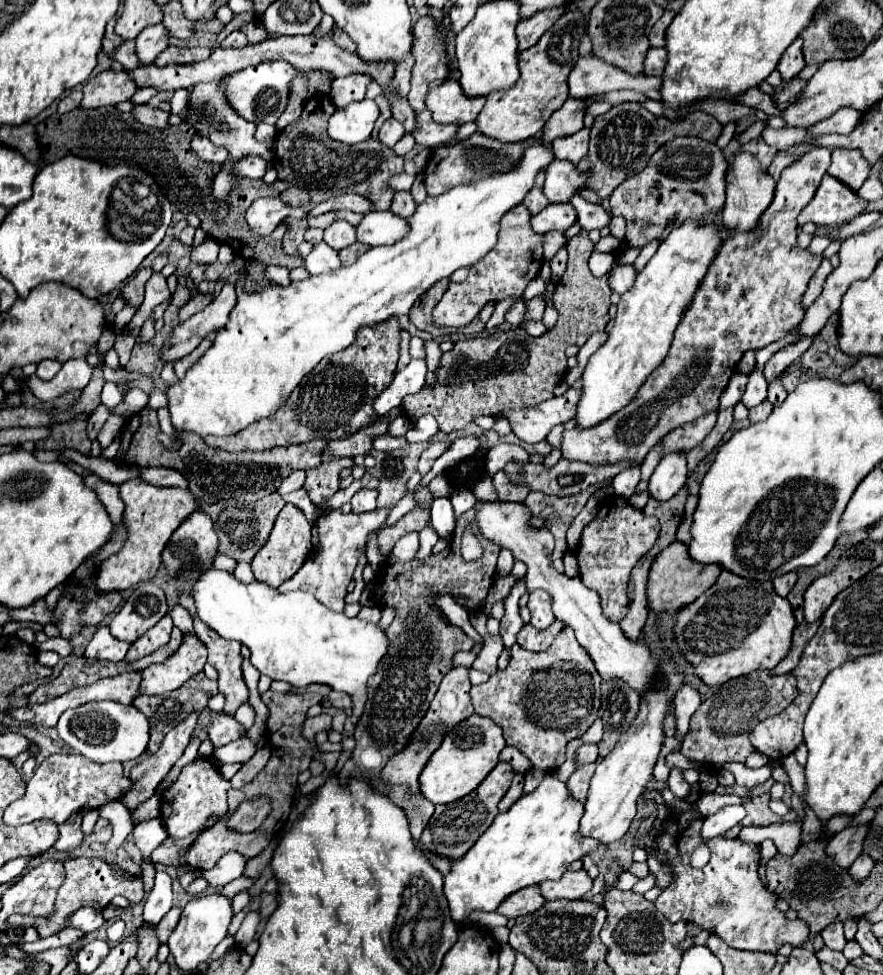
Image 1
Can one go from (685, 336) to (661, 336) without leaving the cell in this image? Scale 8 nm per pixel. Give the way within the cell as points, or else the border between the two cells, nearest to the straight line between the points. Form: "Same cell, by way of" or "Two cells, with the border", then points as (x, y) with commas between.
Two cells, with the border (651, 375), (652, 371), (657, 369), (666, 358), (674, 338), (674, 333), (682, 320), (683, 314), (685, 314), (686, 309), (691, 305), (694, 298)

